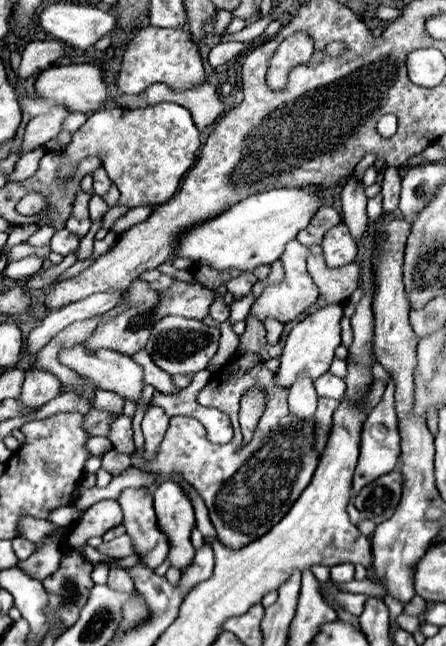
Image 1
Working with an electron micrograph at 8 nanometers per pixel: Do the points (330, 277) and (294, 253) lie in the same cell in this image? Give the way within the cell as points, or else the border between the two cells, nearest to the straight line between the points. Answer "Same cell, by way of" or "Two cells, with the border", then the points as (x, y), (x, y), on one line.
Two cells, with the border (309, 247), (306, 267), (308, 274), (317, 285), (317, 288), (319, 288), (319, 298), (310, 307), (310, 310)

